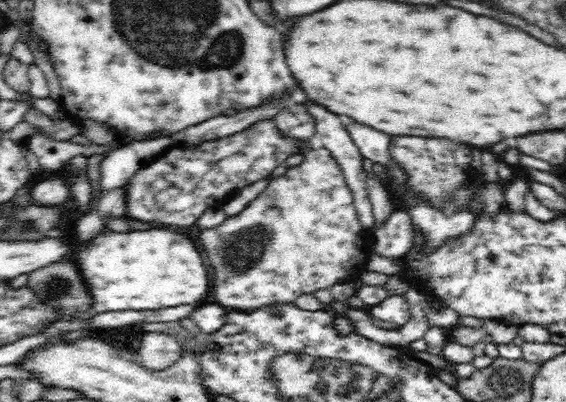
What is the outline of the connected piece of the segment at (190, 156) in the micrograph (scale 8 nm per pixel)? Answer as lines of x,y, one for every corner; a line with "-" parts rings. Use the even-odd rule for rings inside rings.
260,119
249,127
226,138
220,138
212,142
206,142
192,149
170,148
164,158
160,157
148,168
140,168
126,185
128,191
128,212
125,216
142,220
144,222
156,222
158,224
178,226
181,228
194,228
194,222
198,217
210,208
220,205
227,197
239,189
244,188
258,180
266,178
274,168
278,168
290,156
303,154
304,141
286,136
280,133
274,119

